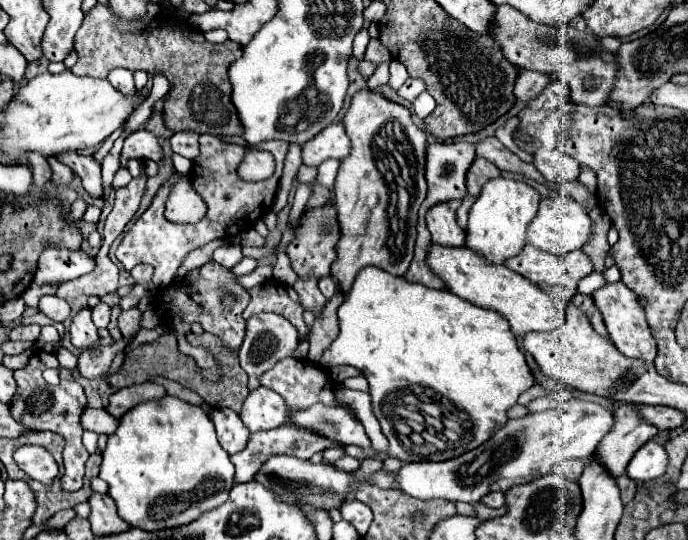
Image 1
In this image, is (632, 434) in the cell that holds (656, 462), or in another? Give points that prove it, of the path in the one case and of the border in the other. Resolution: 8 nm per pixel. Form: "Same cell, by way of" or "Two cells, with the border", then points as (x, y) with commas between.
Two cells, with the border (626, 474), (626, 468), (632, 456), (646, 442), (653, 439)

